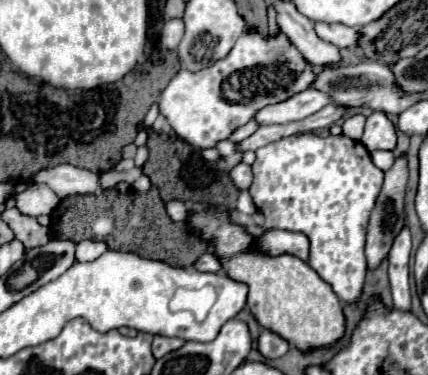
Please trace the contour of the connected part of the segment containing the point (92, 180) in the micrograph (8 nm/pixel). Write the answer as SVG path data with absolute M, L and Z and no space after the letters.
M60 165L50 167L36 173L34 183L46 183L60 199L76 193L96 193L98 175L74 165Z

